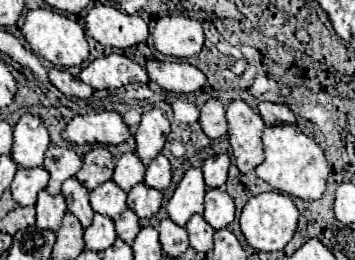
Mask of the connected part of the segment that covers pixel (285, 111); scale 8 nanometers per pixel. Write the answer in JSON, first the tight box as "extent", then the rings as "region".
{"extent":[257,101,297,125],"region":[[[261,101],[257,105],[259,109],[259,115],[263,117],[263,121],[269,125],[269,123],[275,123],[275,121],[287,121],[287,123],[293,123],[297,117],[295,113],[291,111],[289,105],[285,103],[271,103],[271,101]]]}

